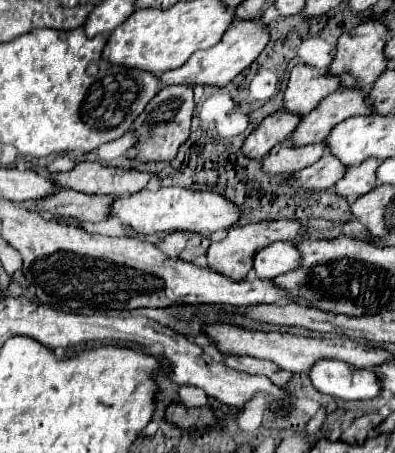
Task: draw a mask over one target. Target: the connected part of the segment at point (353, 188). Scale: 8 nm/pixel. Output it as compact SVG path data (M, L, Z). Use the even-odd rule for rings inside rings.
M368 159L352 169L346 169L344 177L334 185L334 193L340 197L346 197L348 201L354 201L360 195L372 191L378 185L376 177L374 177L376 167L378 167L378 161Z

